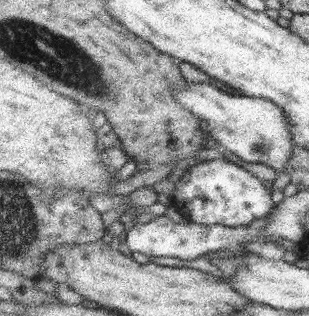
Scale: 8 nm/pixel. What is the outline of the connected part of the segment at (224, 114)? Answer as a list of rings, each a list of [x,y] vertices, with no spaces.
[[[189,83],[184,87],[174,90],[174,96],[183,104],[185,109],[193,112],[199,119],[209,124],[208,132],[224,149],[233,153],[247,163],[265,164],[273,168],[277,173],[286,173],[286,164],[291,162],[293,156],[293,135],[291,135],[291,123],[285,117],[285,111],[277,107],[271,100],[263,98],[251,98],[245,95],[227,94],[208,83]]]

